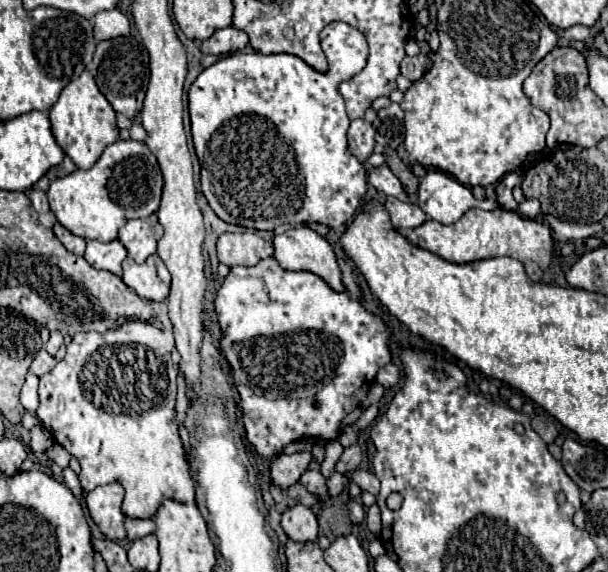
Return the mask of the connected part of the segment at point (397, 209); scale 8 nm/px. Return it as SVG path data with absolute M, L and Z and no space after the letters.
M388 197L384 203L394 229L414 229L426 221L422 209L414 203L402 203L396 197Z

